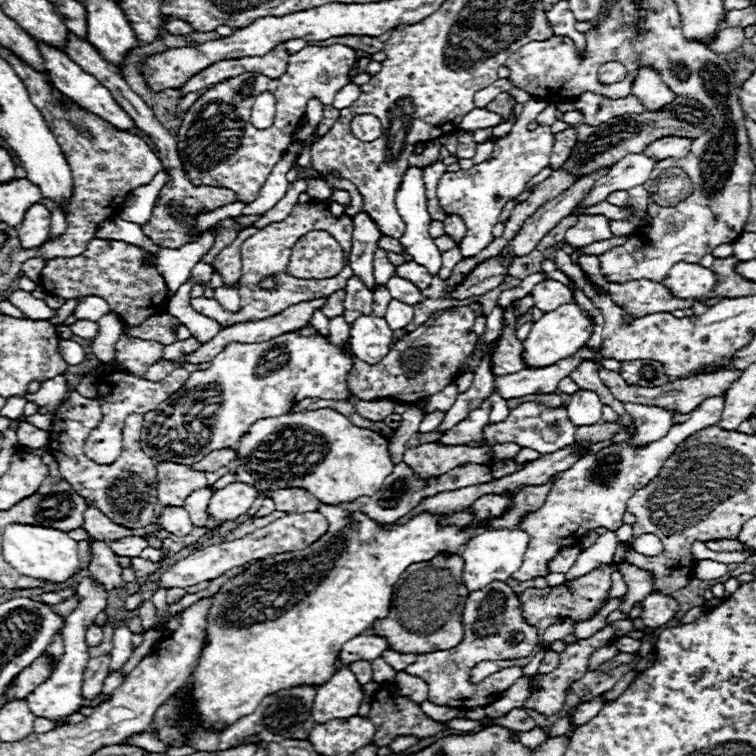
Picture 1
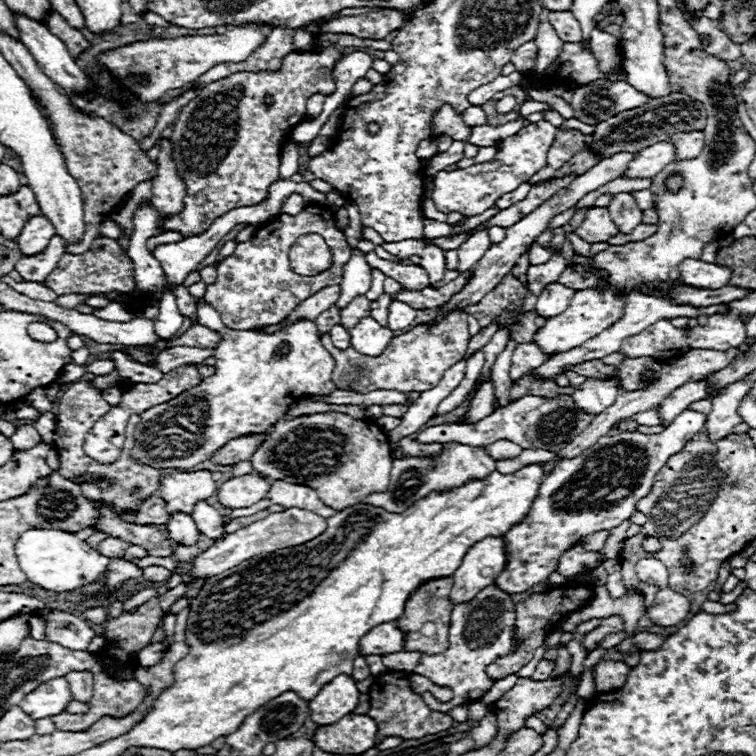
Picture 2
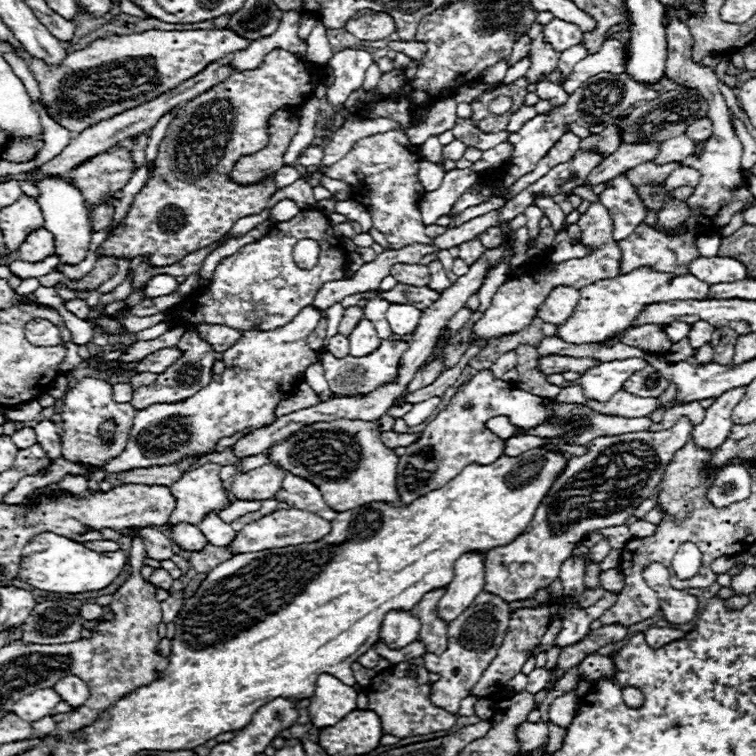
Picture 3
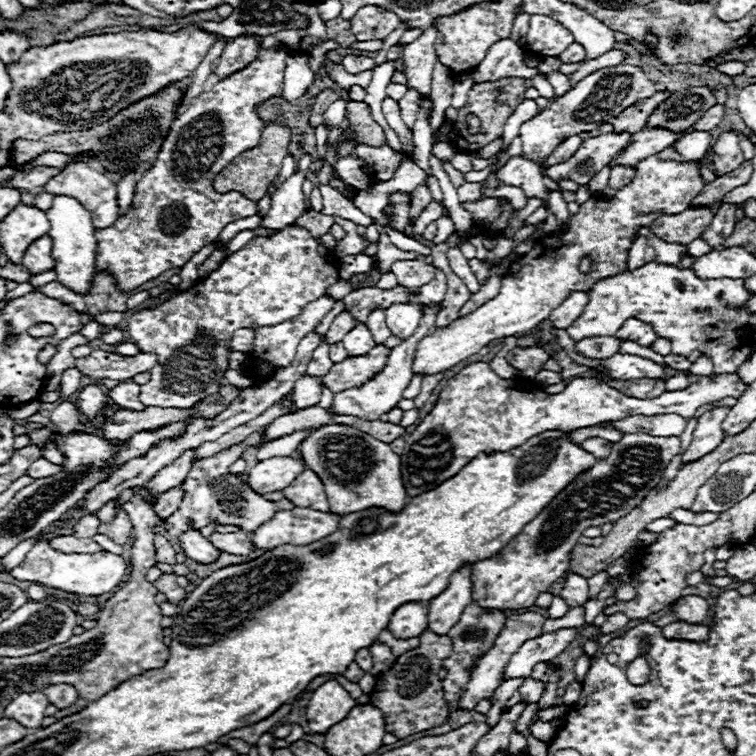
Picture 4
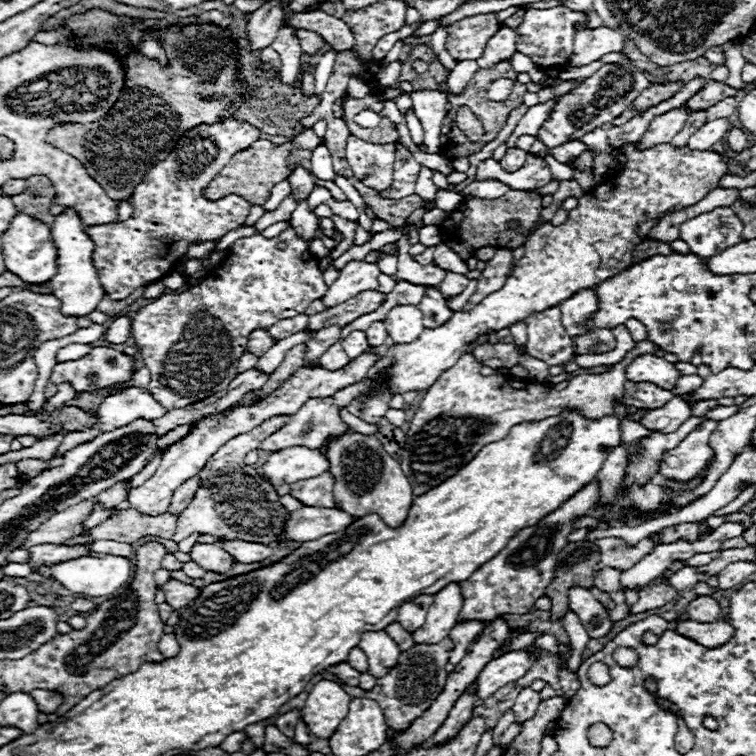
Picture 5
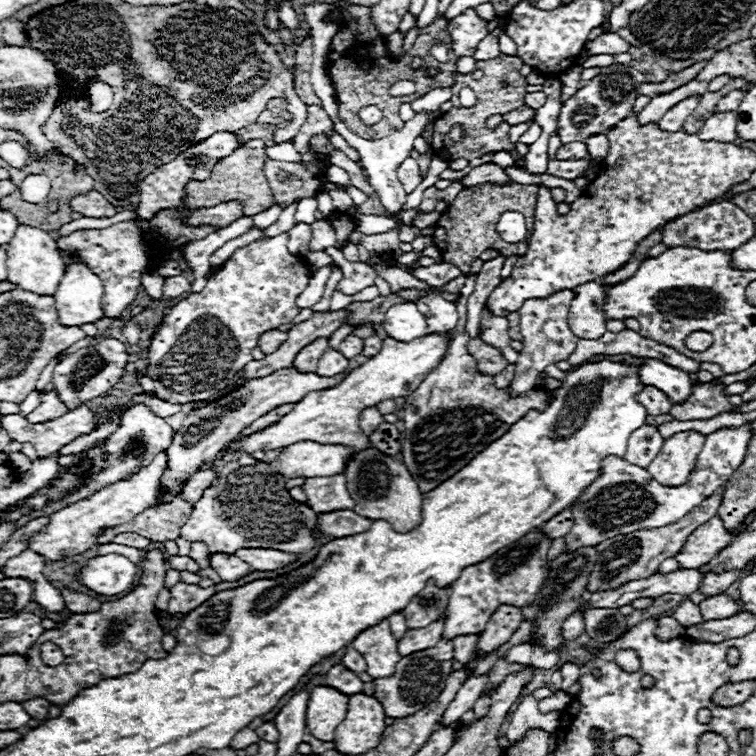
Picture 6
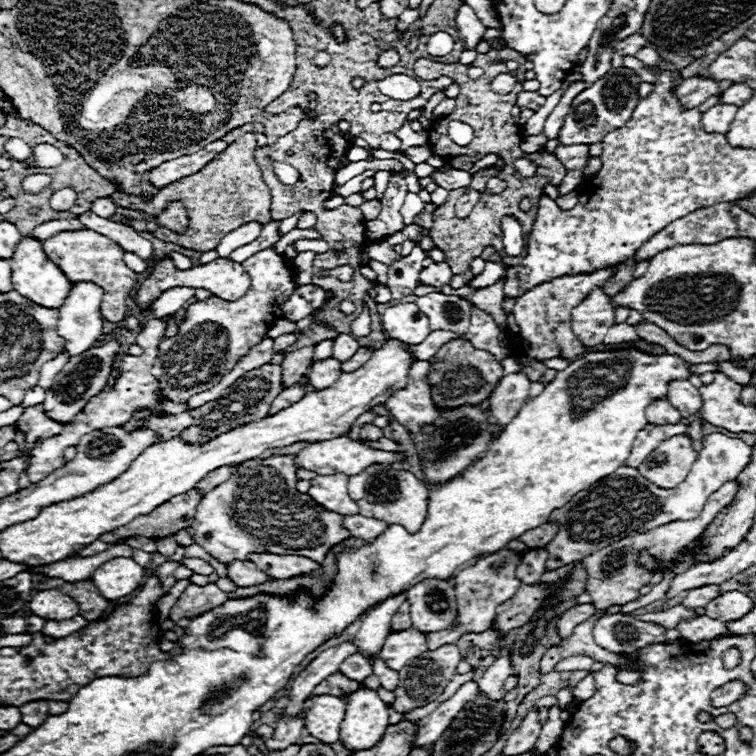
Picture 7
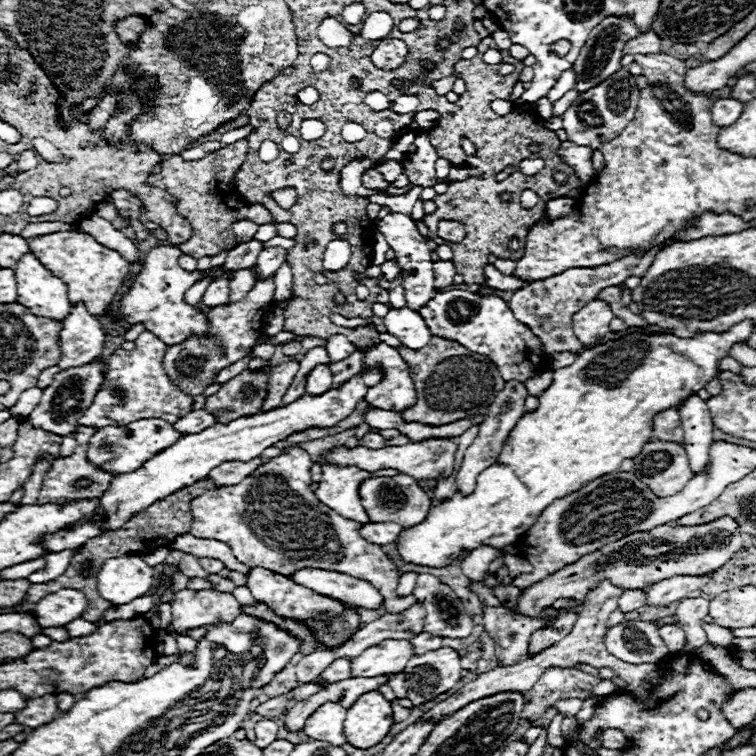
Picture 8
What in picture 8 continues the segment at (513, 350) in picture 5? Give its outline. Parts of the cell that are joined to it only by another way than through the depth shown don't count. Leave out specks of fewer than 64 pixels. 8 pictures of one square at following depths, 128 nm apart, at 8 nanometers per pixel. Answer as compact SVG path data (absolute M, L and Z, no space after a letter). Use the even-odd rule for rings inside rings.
M432 336L430 344L420 352L412 352L404 346L396 350L400 350L400 356L404 356L404 360L408 362L410 376L416 386L416 402L400 412L400 418L404 422L442 426L480 414L488 408L488 404L492 404L496 392L500 392L500 388L504 388L506 384L498 368L486 356L470 352L454 340Z

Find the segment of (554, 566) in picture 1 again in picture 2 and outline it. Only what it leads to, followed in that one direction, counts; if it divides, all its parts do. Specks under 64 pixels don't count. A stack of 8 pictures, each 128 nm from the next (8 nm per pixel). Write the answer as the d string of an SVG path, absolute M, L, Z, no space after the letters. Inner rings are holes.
M574 546L560 556L558 574L562 574L568 580L574 580L576 574L582 574L584 570L598 568L602 564L602 560L604 560L602 552L588 552L582 546Z

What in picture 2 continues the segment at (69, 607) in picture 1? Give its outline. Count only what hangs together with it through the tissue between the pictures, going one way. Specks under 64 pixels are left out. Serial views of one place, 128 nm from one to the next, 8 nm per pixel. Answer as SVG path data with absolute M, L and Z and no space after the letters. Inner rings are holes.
M116 558L112 560L112 564L108 566L108 572L106 572L106 580L114 588L116 588L116 584L120 586L122 582L126 582L130 578L138 578L138 576L142 576L142 570L136 564L126 562L126 560L116 560ZM33 615L28 622L28 632L31 638L36 640L43 640L45 638L44 634L45 620L40 615Z

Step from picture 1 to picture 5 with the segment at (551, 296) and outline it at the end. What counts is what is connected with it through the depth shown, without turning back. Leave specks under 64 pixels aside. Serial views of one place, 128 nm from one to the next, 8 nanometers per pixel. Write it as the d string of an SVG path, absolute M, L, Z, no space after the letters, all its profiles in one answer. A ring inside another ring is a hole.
M584 288L584 292L576 292L564 300L562 306L562 322L570 336L582 336L588 332L586 322L592 314L598 312L598 296L594 288Z

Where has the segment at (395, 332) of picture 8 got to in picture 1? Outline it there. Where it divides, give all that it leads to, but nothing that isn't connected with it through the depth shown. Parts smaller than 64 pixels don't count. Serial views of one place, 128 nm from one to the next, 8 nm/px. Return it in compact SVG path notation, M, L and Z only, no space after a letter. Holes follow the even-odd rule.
M392 300L388 304L388 310L386 310L386 322L392 330L400 330L400 328L406 328L412 318L414 318L414 308L410 304L404 304L400 300Z

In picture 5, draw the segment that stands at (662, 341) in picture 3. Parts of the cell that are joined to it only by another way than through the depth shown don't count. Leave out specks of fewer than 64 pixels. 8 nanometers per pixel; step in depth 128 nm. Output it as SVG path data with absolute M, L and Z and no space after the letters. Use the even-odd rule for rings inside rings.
M636 318L626 320L626 324L624 324L624 326L630 330L630 334L632 334L632 338L634 338L636 342L640 342L640 340L646 340L646 338L648 338L646 328L644 328L644 324L642 324L640 320L636 320Z

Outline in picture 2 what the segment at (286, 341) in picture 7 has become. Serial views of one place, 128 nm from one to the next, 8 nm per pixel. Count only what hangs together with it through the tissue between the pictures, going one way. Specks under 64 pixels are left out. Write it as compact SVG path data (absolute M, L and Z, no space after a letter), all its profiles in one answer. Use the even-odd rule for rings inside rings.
M192 324L182 338L168 346L192 346L192 348L216 348L220 344L222 336L218 332L212 332L210 328L204 328L202 324Z

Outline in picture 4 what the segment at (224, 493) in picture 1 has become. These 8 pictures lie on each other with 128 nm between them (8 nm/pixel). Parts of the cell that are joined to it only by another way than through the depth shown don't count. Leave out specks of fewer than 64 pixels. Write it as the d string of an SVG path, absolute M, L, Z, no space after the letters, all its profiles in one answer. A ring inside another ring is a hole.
M276 456L258 462L248 472L248 484L258 494L268 494L276 490L284 490L300 472L306 470L306 464L300 456Z

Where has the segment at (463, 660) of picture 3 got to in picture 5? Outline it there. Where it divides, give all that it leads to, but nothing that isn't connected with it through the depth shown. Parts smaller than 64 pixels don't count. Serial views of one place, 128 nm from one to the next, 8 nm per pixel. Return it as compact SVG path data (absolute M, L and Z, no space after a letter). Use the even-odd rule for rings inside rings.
M474 620L474 622L456 624L456 626L452 628L452 632L448 634L448 638L454 642L454 648L452 648L452 652L450 652L450 662L452 662L452 664L458 664L458 662L466 656L468 644L474 642L474 640L480 636L480 632L484 630L484 626L486 626L486 622Z

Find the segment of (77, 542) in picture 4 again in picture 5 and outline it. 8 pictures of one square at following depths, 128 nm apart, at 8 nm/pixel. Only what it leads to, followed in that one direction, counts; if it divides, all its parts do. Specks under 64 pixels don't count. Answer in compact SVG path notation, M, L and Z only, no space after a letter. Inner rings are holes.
M40 544L30 548L30 558L28 564L36 568L36 564L56 564L60 560L66 560L70 556L84 556L86 548L84 546L58 546L58 544Z

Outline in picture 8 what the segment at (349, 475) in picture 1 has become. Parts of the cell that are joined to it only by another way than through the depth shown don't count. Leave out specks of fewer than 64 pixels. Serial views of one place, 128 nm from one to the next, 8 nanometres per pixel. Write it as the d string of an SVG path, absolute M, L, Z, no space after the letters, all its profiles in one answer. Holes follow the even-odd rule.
M408 474L364 480L364 484L360 486L360 500L364 504L364 510L368 510L372 522L396 522L404 528L420 524L432 508L432 500L428 498L428 494Z

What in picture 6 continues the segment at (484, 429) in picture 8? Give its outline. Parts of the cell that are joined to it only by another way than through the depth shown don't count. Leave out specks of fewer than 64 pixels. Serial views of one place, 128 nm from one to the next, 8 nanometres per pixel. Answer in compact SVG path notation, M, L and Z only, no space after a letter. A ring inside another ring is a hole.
M564 290L564 292L554 292L552 296L546 296L544 300L526 300L522 304L520 312L520 330L522 330L522 352L520 358L516 362L516 372L514 378L510 382L510 386L506 386L506 390L514 396L530 392L536 386L536 378L538 374L554 362L560 360L568 360L570 354L576 350L576 342L578 338L570 332L568 324L564 324L568 320L568 308L570 302L576 298L574 290Z

